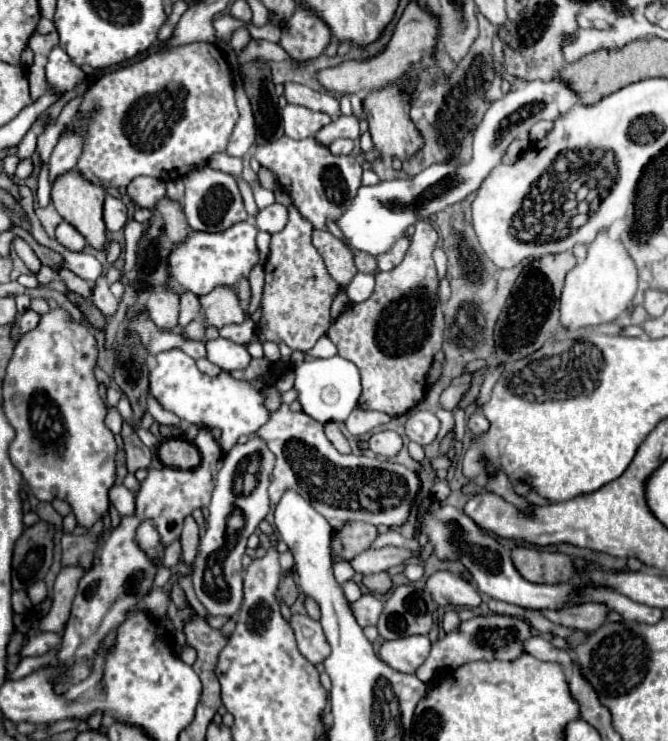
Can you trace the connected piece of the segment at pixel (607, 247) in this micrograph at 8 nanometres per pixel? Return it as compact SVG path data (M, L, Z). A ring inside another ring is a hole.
M601 232L593 244L589 244L587 258L579 262L565 278L561 296L561 326L565 330L581 330L587 326L599 326L617 320L629 306L637 292L637 270L619 240L611 240L607 232Z

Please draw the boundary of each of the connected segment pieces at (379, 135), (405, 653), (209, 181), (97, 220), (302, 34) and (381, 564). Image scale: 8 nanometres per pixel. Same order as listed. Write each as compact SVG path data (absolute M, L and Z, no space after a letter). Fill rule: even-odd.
M389 86L383 90L371 92L363 100L363 110L365 110L365 118L369 122L369 132L371 132L375 152L379 154L379 158L383 158L383 160L399 158L401 162L405 162L405 160L413 158L417 154L417 150L421 150L423 136L415 128L413 120L409 118L409 102L399 86Z
M405 636L397 640L385 640L379 648L379 658L397 672L415 674L415 670L425 662L431 648L427 636Z
M201 166L191 170L187 176L183 176L185 182L185 198L183 198L183 212L193 230L207 230L217 232L225 230L235 222L247 220L247 212L237 188L237 182L231 174L225 174L221 170L213 170L209 166ZM233 196L233 202L231 202Z
M73 170L73 172L57 178L57 182L53 182L51 200L57 208L57 212L85 236L87 244L91 244L95 250L105 250L105 246L107 246L107 236L105 236L107 228L103 222L105 190L101 186L93 186L91 182L85 182L85 178L81 178L81 174L77 174Z
M297 8L295 14L281 30L279 46L289 54L289 60L295 64L313 60L323 54L331 40L331 32L321 18L317 18L307 8Z
M385 546L385 548L379 548L379 550L365 550L365 552L357 554L351 560L351 566L359 574L377 574L377 572L389 570L391 566L401 564L409 556L413 556L413 554L409 550L405 550L405 548Z

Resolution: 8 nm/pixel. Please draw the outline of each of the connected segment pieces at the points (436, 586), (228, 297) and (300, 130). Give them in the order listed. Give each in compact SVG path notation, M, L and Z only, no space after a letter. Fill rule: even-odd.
M435 572L427 580L427 590L441 606L453 604L463 608L477 608L481 604L479 590L471 582L463 580L461 576L453 576L449 572Z
M217 288L199 298L201 310L205 314L205 324L221 330L227 324L241 324L245 320L245 310L239 304L237 292L233 288Z
M287 104L281 110L281 122L284 134L293 140L309 138L331 122L331 116L325 112L315 112L303 106Z

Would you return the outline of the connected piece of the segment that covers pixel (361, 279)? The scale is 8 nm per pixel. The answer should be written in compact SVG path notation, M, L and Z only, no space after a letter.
M357 272L355 278L351 280L351 284L345 288L345 292L351 302L359 304L359 302L365 302L373 294L373 288L375 288L375 276Z

